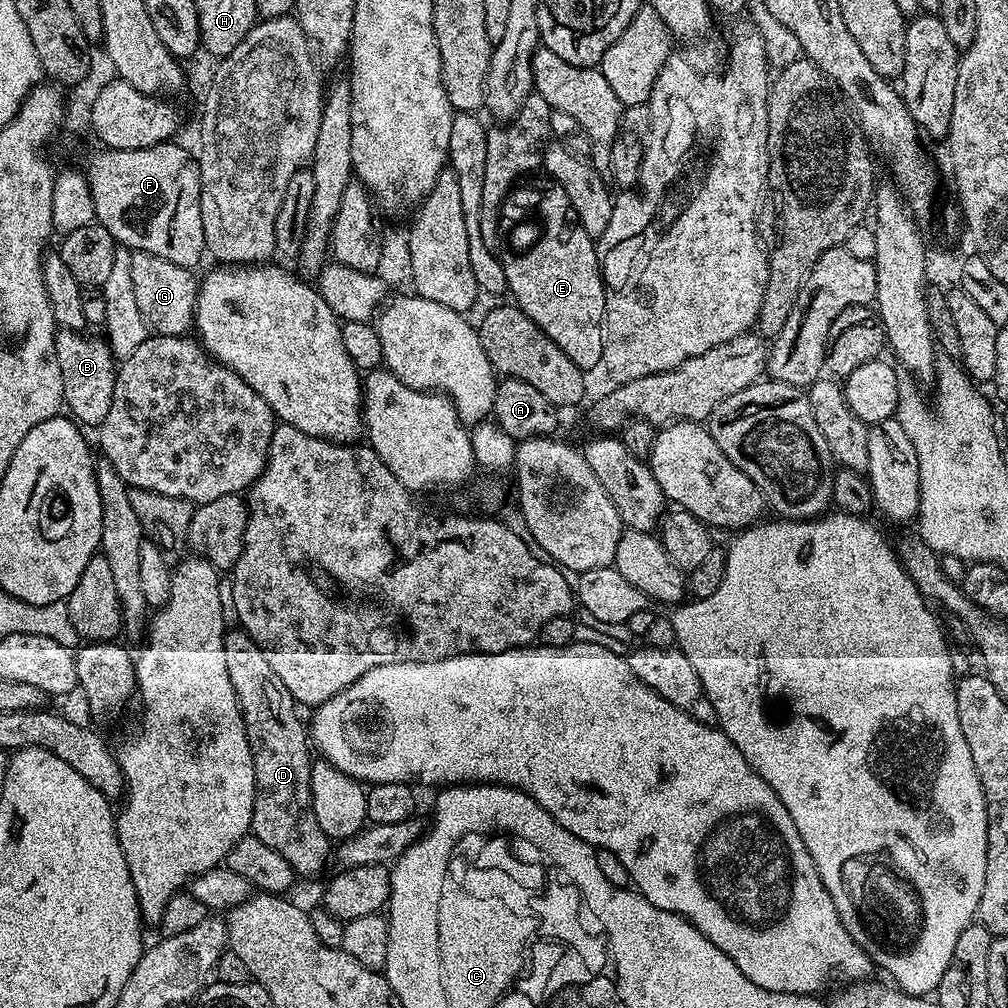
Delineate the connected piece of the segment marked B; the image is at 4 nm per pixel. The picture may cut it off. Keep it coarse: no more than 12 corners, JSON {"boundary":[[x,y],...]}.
{"boundary":[[57,331],[64,408],[98,426],[118,364],[107,339]]}

